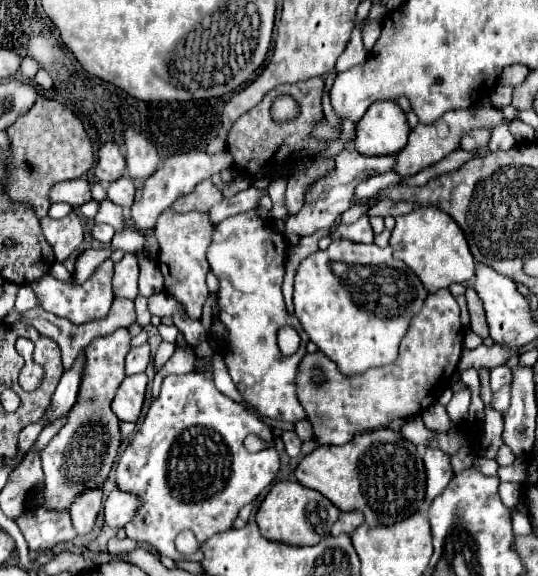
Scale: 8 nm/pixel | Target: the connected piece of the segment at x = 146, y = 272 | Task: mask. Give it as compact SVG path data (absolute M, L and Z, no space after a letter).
M137 254L137 256L139 256L139 270L141 270L139 294L149 298L149 296L161 292L165 288L165 284L163 284L163 278L161 278L161 270L157 270L157 262L143 258L141 254Z

